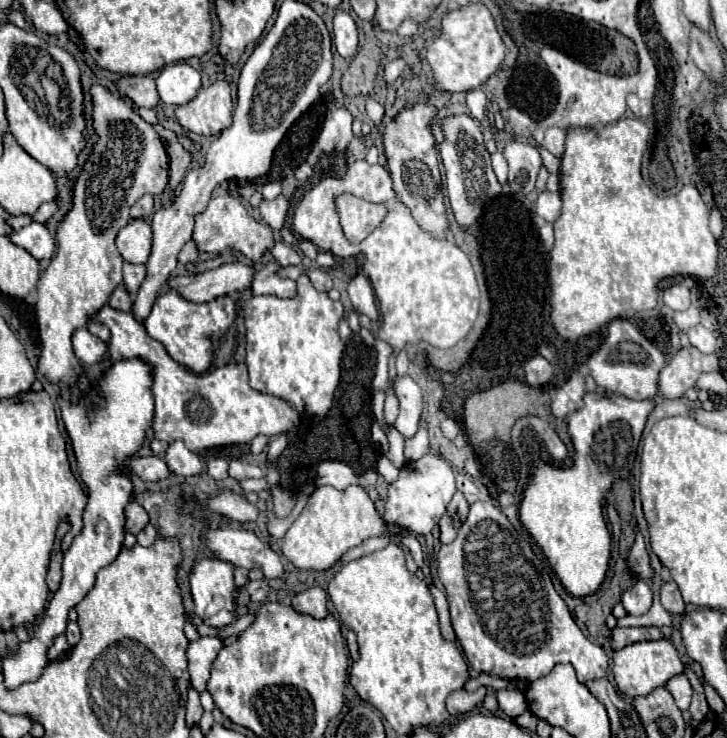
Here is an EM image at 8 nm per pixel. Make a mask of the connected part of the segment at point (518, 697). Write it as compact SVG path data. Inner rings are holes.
M512 687L500 689L500 691L496 693L496 697L498 697L498 703L500 703L500 709L502 709L508 717L512 717L512 719L516 719L518 715L522 715L522 713L528 709L524 693L520 693L520 691L512 689Z

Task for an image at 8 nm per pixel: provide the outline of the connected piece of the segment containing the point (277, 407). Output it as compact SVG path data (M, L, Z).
M104 305L96 317L110 331L110 357L120 359L142 359L152 369L152 395L154 395L154 419L152 431L154 437L166 443L182 439L190 451L202 451L220 445L250 443L256 435L278 435L296 427L296 411L280 397L260 393L248 383L246 363L224 363L222 367L212 367L206 373L192 373L180 363L172 361L162 343L152 339L144 325L124 311L116 311L110 305Z

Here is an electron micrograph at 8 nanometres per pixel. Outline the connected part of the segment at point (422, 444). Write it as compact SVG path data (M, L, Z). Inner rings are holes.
M420 425L418 433L416 433L416 435L414 435L410 441L406 441L406 447L404 447L404 455L406 455L406 459L408 459L408 461L416 461L416 459L424 457L428 451L430 451L428 433L426 433L426 429Z

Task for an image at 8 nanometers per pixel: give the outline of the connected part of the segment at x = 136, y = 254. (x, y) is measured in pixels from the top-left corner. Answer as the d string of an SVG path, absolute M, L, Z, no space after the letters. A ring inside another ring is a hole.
M132 219L126 227L120 229L116 237L116 247L124 261L146 263L152 247L150 223L146 219Z

